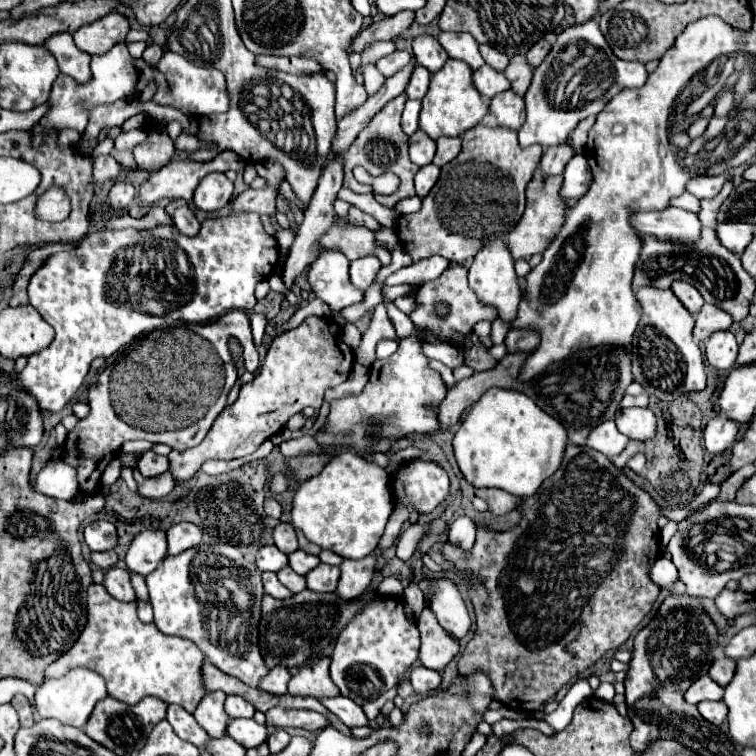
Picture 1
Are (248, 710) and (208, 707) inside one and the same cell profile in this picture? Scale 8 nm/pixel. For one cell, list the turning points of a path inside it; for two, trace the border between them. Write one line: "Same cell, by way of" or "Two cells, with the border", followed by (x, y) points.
Two cells, with the border (227, 696), (224, 703), (224, 711), (226, 711), (228, 717), (231, 719)

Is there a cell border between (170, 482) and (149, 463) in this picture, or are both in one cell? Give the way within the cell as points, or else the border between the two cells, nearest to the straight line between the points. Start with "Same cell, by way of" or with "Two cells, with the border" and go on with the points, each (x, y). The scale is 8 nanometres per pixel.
Two cells, with the border (136, 467), (138, 468), (138, 471), (140, 471), (140, 473), (147, 478), (163, 475), (164, 473), (166, 473), (166, 471), (169, 470)

